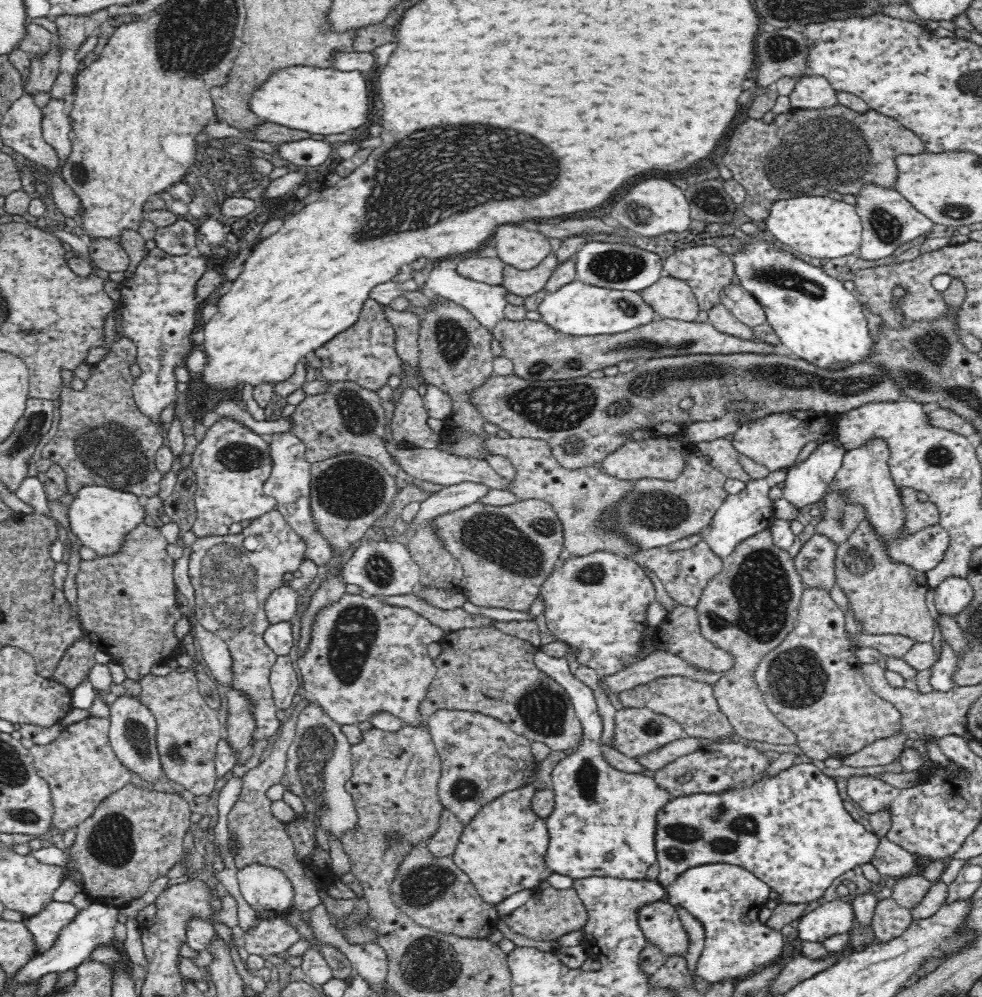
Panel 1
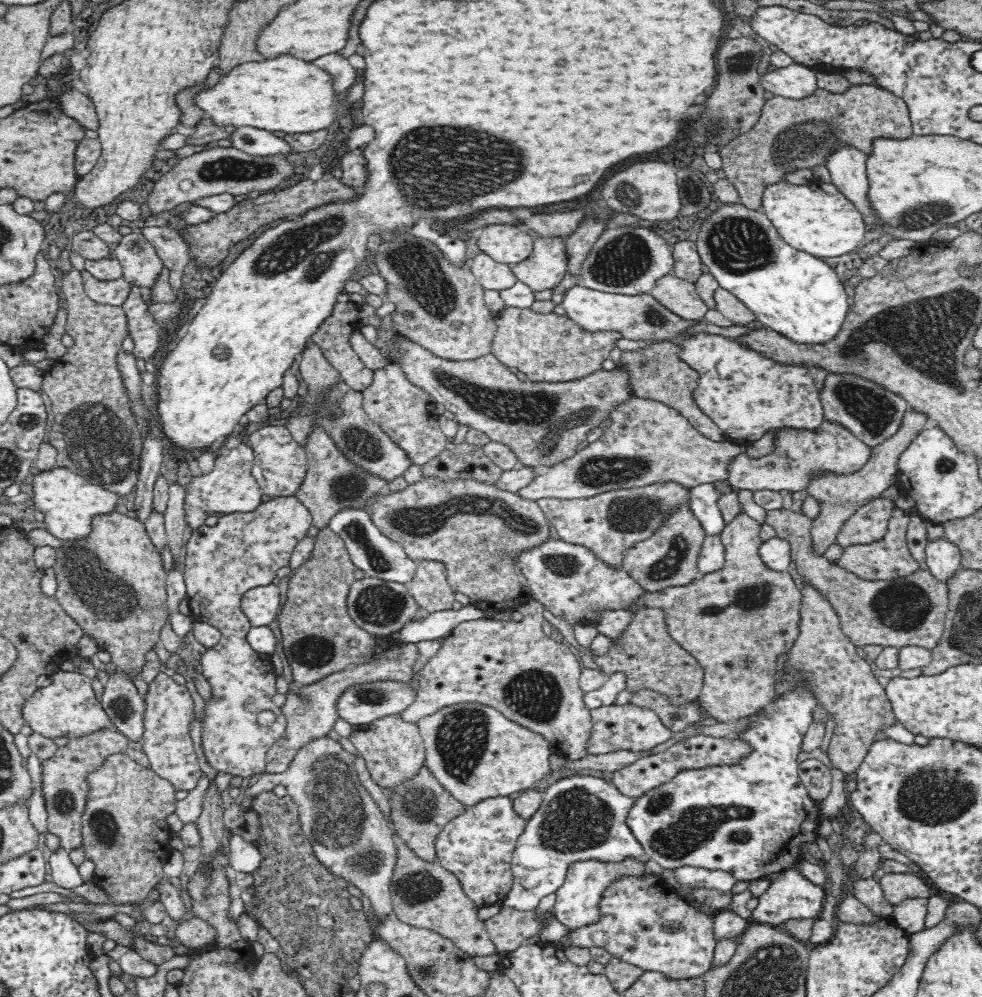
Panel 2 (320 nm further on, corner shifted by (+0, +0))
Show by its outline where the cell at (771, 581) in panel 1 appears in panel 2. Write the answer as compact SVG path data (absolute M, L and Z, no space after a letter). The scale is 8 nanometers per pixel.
M744 511L740 512L734 520L727 523L720 534L726 555L726 562L720 570L702 575L686 586L646 591L626 607L631 613L655 608L664 611L664 623L667 624L672 639L694 656L703 669L703 684L698 700L715 722L744 720L765 709L779 694L774 679L778 672L778 661L789 652L800 632L800 590L792 582L790 574L768 569L760 558L761 528L762 524Z

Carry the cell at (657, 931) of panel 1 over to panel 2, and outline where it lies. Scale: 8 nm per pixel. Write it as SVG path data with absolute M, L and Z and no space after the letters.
M627 874L611 881L600 898L599 919L574 929L569 944L605 949L643 971L661 972L676 980L700 977L712 967L716 947L714 920L703 913L660 876Z

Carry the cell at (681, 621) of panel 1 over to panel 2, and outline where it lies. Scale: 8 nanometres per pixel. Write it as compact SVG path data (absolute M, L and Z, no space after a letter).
M642 609L632 613L628 626L610 641L612 644L604 654L595 654L590 649L590 656L608 678L614 674L624 674L628 692L634 694L644 689L652 690L666 695L676 705L698 700L703 684L703 669L694 656L672 639L664 623L662 609Z

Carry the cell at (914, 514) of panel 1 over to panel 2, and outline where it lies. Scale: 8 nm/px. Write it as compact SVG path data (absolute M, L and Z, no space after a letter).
M893 508L890 516L888 530L885 532L885 537L882 540L872 544L850 544L844 547L844 552L837 560L837 564L845 570L853 572L866 580L890 580L900 576L911 575L920 568L918 561L908 551L908 542L906 542L906 533L908 523L910 522L910 512Z

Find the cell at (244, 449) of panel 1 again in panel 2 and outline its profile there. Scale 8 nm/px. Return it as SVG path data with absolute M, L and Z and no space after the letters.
M238 444L228 456L218 456L216 466L210 474L198 476L189 484L186 496L186 520L192 528L204 526L206 512L222 512L222 514L244 513L255 511L262 503L262 494L260 485L253 478L251 473L254 466L255 457L252 447L244 444Z

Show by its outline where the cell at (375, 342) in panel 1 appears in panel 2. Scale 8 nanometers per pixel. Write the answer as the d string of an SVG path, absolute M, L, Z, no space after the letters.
M343 299L335 308L332 308L332 313L316 328L315 334L312 336L315 342L323 352L323 355L328 359L328 362L338 371L340 378L350 389L363 392L373 380L373 370L368 370L360 358L356 356L356 352L350 348L348 344L348 336L358 328L356 323L356 314L358 314L359 304L353 303L351 300Z

